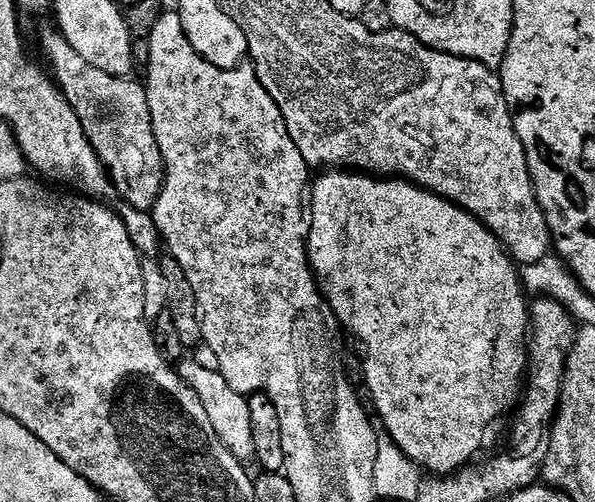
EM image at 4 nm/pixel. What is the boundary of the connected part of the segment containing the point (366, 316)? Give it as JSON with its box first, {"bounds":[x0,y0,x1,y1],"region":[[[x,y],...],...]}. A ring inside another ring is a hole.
{"bounds":[307,171,531,474],"region":[[[325,171],[322,174],[311,185],[311,220],[307,242],[309,266],[342,330],[346,334],[354,333],[365,344],[365,353],[369,356],[365,361],[365,385],[377,408],[380,428],[384,432],[386,429],[389,432],[386,433],[388,440],[396,443],[399,451],[403,451],[403,455],[420,465],[426,474],[457,473],[482,456],[481,448],[488,443],[489,437],[496,435],[501,420],[518,408],[523,397],[529,364],[527,342],[531,336],[531,305],[527,300],[525,286],[521,284],[518,266],[509,252],[501,246],[501,240],[478,217],[472,217],[465,209],[452,205],[447,199],[431,191],[420,189],[411,181],[382,179],[356,171]]]}

